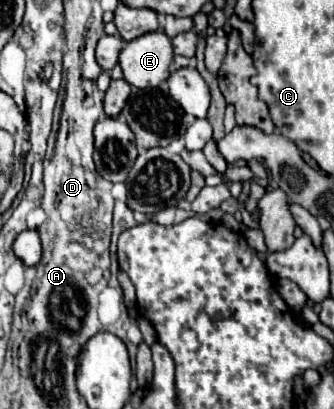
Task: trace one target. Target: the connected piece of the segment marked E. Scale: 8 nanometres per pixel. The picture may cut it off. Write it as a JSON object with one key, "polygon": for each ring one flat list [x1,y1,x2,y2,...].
{"polygon":[[164,32,130,40,120,52,124,80,136,88,156,88,170,76,172,56,172,44]]}

